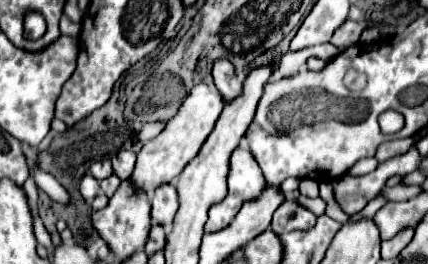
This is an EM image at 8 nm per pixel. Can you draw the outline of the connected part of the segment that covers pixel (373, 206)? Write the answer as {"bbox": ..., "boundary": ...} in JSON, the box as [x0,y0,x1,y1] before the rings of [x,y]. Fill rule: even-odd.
{"bbox":[350,194,388,220],"boundary":[[[378,194],[376,198],[372,198],[372,200],[368,202],[368,206],[366,206],[362,212],[354,214],[350,220],[360,220],[362,216],[364,216],[364,218],[370,218],[370,216],[374,216],[374,214],[376,214],[376,212],[378,212],[378,210],[380,210],[380,208],[386,204],[386,202],[388,202],[388,200],[386,200],[382,194]]]}

